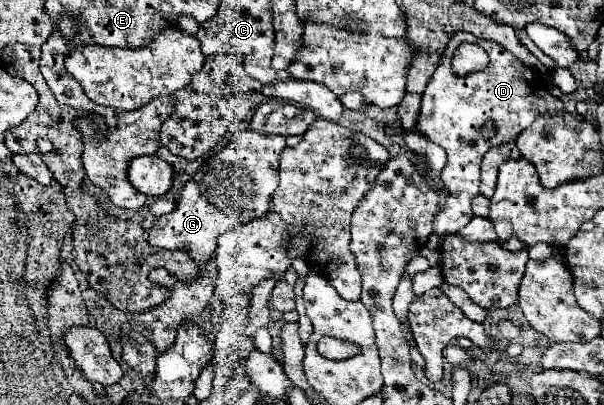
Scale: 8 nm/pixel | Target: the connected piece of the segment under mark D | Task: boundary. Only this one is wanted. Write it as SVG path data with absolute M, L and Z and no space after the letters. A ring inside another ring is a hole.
M468 32L452 34L452 40L448 42L440 58L440 64L424 90L420 118L416 124L418 132L432 138L448 154L448 162L442 170L442 182L448 190L448 198L444 206L438 208L438 214L434 216L434 234L444 236L444 234L458 232L472 220L474 214L470 208L470 200L472 196L480 194L478 192L480 162L484 154L494 146L516 140L524 128L528 128L540 114L546 114L546 112L552 116L564 112L564 102L548 92L546 82L534 68L516 60L512 52L508 52L506 48L502 48L500 44L492 40L476 38L474 34L468 34ZM462 42L480 44L488 52L490 64L480 72L458 78L450 70L450 60L454 50ZM486 118L492 118L498 126L498 134L492 140L482 140L478 134L478 126L482 126Z

